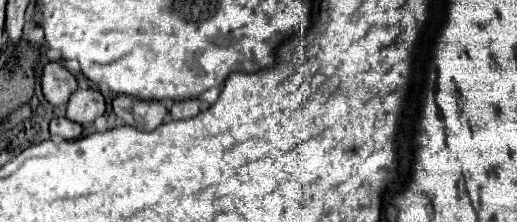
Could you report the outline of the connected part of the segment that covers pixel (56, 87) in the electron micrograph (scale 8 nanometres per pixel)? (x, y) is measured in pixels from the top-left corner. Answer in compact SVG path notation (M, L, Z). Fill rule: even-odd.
M49 62L41 74L41 90L49 104L61 106L67 104L69 96L77 90L77 80L61 64Z

